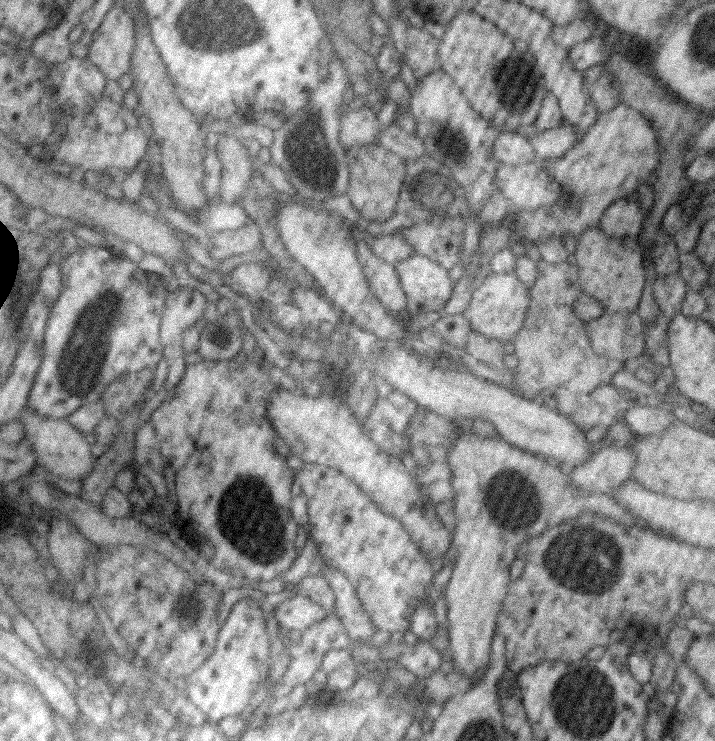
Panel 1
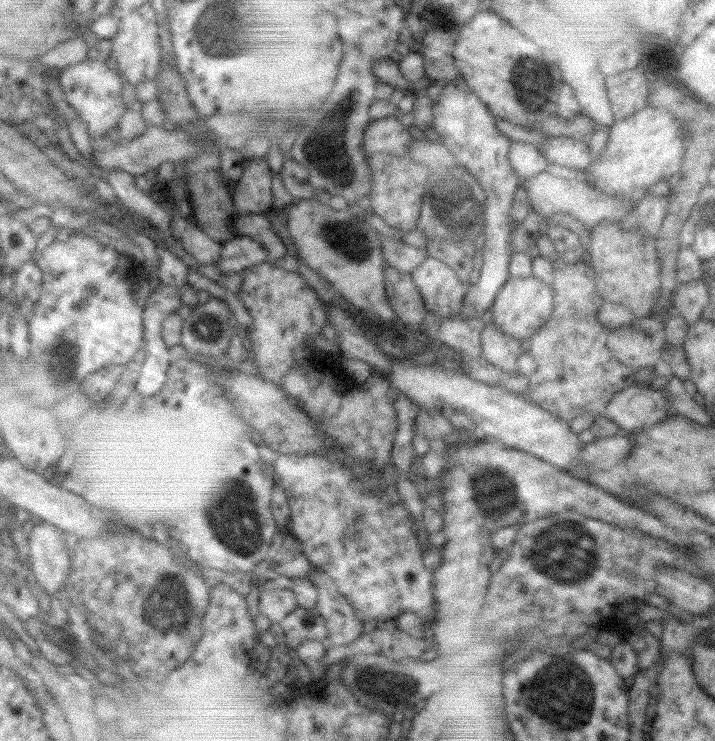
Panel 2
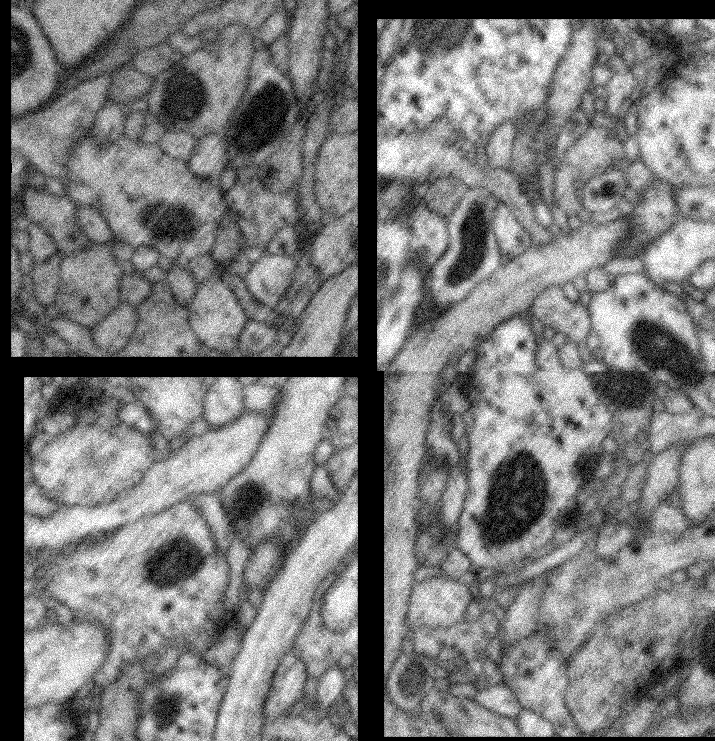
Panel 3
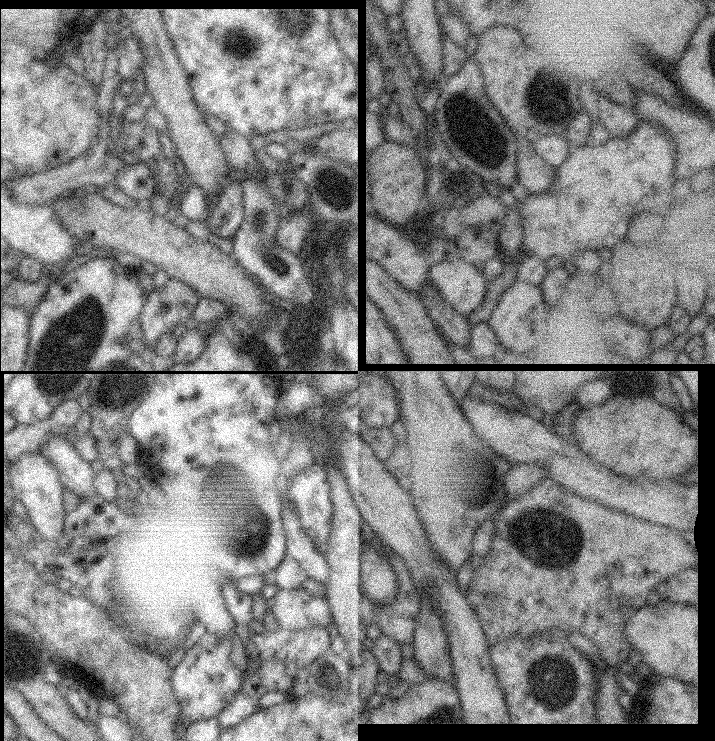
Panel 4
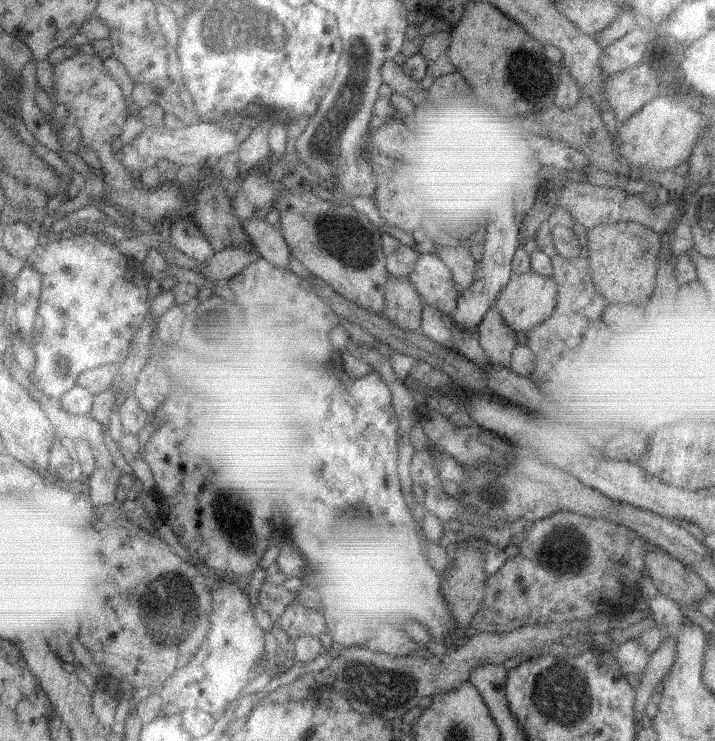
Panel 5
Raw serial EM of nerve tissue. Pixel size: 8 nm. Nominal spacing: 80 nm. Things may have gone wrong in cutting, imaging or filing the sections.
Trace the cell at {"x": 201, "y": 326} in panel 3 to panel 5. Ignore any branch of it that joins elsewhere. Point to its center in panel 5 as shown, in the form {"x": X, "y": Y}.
{"x": 527, "y": 300}

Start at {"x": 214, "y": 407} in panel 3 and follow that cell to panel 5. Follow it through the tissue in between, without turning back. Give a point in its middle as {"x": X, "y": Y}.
{"x": 496, "y": 339}

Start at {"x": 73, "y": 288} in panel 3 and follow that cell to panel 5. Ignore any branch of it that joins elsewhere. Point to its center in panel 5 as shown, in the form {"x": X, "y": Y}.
{"x": 623, "y": 257}

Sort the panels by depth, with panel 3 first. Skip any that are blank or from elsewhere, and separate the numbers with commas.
3, 4, 1, 2, 5

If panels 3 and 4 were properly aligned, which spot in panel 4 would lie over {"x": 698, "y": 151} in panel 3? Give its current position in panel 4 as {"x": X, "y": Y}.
{"x": 36, "y": 141}

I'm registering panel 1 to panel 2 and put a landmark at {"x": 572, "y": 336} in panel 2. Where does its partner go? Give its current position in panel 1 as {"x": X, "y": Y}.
{"x": 552, "y": 329}

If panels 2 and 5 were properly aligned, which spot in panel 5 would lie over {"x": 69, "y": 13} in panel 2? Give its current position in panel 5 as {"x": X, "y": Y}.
{"x": 69, "y": 13}

